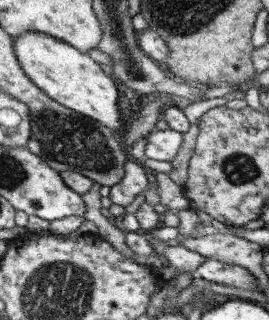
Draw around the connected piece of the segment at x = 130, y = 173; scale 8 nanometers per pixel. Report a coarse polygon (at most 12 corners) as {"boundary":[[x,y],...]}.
{"boundary":[[129,158],[126,175],[110,187],[112,203],[126,207],[149,187],[140,162]]}

